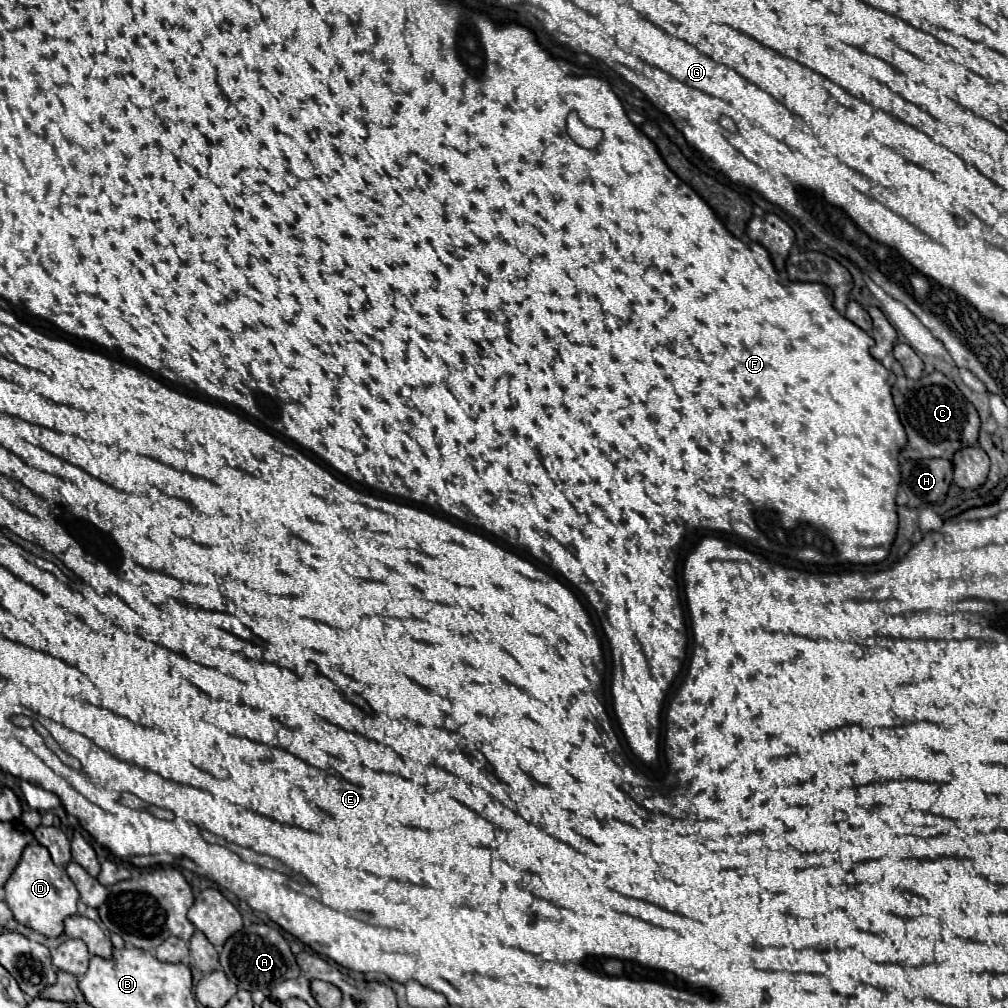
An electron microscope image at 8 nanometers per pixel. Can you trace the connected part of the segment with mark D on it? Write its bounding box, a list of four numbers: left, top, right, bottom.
[5,842,79,938]

